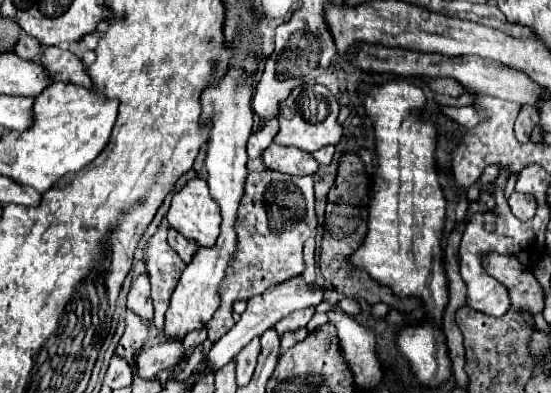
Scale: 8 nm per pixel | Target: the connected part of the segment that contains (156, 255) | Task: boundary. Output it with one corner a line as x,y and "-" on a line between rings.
162,222
156,234
148,240
144,252
144,264
152,286
152,302
154,302
154,326
158,328
158,342
174,342
176,338
164,336
164,316
168,310
168,300
172,296
172,288
176,288
176,280
180,272
184,272
186,264
172,252
170,244
166,242
168,236
168,222

